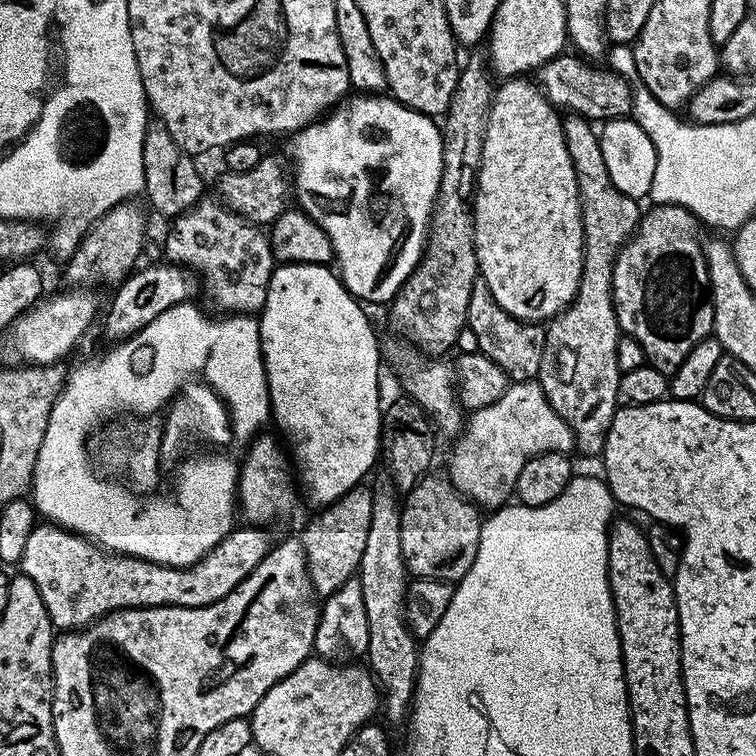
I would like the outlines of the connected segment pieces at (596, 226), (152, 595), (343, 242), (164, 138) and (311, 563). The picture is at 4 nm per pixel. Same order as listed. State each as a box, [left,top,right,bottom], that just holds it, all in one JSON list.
[[538,114,642,457],[18,522,270,630],[291,94,444,305],[142,122,205,218],[298,486,373,597]]

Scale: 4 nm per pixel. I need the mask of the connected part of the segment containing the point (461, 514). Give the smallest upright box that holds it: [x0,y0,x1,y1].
[400,475,482,582]

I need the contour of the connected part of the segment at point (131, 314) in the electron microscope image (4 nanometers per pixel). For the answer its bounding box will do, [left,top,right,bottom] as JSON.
[104,262,197,342]

